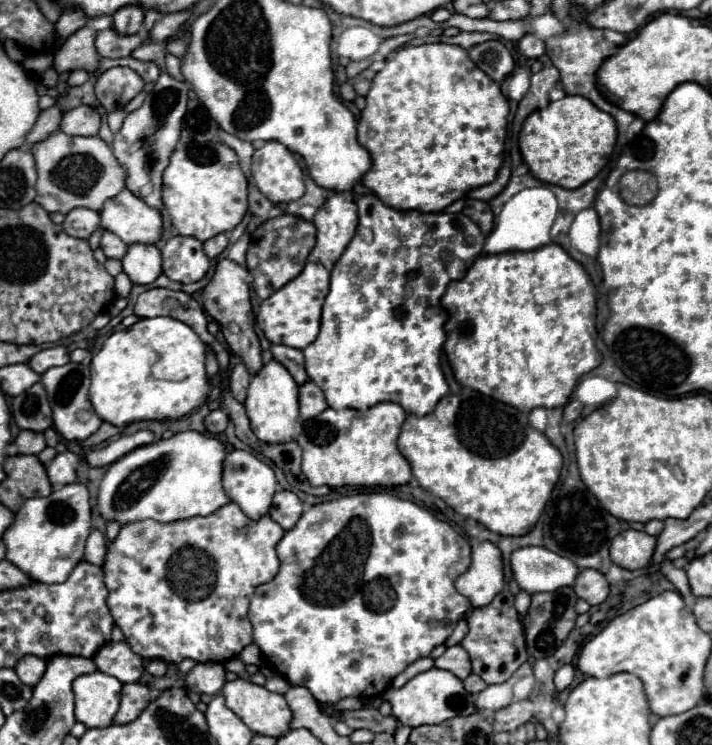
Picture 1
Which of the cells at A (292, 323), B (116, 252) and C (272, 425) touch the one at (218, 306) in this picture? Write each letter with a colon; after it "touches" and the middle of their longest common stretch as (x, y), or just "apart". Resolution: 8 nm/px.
A: touches (256, 325)
B: apart
C: touches (261, 368)

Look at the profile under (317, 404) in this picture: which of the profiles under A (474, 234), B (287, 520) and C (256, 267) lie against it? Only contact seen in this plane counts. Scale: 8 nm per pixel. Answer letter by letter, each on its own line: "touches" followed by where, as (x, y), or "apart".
A: touches (320, 390)
B: apart
C: apart

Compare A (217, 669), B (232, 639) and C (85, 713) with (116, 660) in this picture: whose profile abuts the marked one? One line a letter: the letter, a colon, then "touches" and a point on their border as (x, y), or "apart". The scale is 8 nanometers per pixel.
A: apart
B: touches (134, 651)
C: touches (111, 676)

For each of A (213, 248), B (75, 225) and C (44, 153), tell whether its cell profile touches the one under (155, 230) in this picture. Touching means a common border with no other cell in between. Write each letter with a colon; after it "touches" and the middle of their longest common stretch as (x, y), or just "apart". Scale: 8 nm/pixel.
A: apart
B: touches (99, 219)
C: touches (110, 198)

